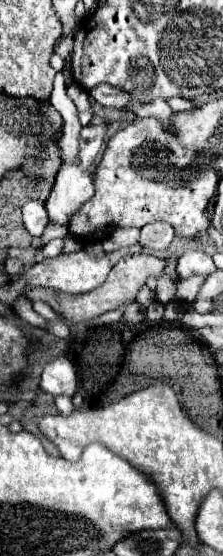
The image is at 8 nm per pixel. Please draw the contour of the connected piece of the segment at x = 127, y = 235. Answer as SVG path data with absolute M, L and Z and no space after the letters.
M116 229L102 245L104 245L104 251L116 251L116 249L122 249L122 247L132 247L138 243L138 235L140 235L140 229Z

